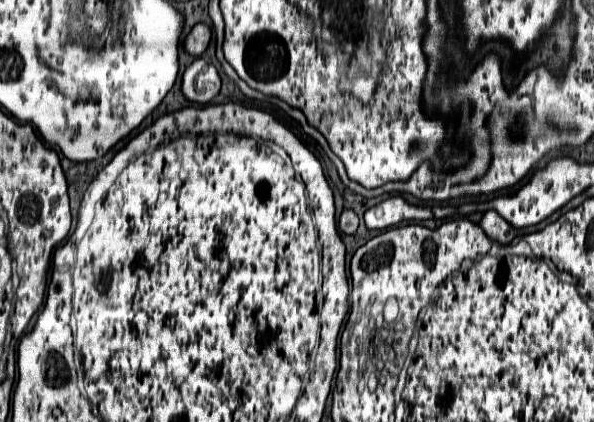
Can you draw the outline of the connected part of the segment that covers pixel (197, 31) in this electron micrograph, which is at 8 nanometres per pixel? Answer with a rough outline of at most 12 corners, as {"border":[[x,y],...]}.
{"border":[[197,24],[185,40],[185,50],[199,56],[211,42],[211,28]]}

